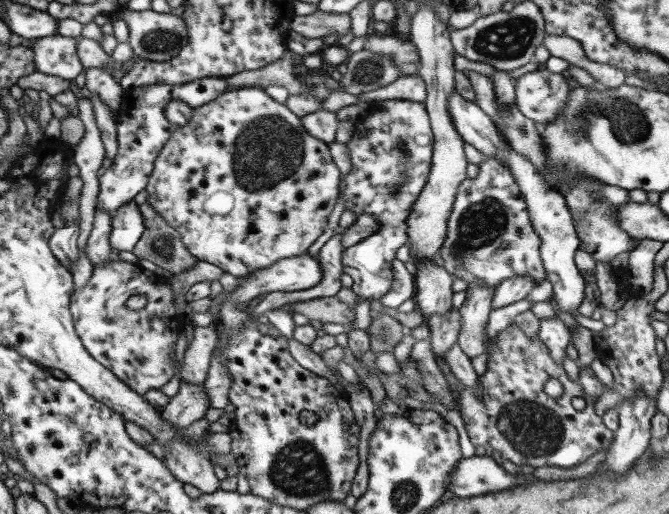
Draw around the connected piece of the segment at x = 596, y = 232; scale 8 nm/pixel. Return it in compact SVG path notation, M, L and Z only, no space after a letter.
M574 178L572 185L569 182L561 185L561 193L565 197L568 210L572 213L574 229L580 239L578 249L586 249L595 261L609 264L616 255L634 250L638 241L630 238L618 226L618 207L630 203L628 191L616 186L596 183L592 178Z

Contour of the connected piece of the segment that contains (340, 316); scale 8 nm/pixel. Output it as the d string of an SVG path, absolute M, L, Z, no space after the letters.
M336 295L310 299L307 301L296 301L288 304L292 312L304 314L311 320L319 320L322 323L335 322L344 326L350 326L355 316L355 308L350 307L346 302L338 300Z

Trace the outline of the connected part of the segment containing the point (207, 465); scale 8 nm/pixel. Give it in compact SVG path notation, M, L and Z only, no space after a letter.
M200 418L190 426L183 428L178 437L172 437L168 447L164 448L166 455L163 462L166 468L174 475L174 478L181 483L196 486L202 491L202 494L210 494L220 489L220 480L214 475L214 465L212 465L209 456L206 456L206 449L202 448L208 448L210 452L216 452L218 455L231 452L232 437L230 433L208 432L209 425L210 421L206 418Z

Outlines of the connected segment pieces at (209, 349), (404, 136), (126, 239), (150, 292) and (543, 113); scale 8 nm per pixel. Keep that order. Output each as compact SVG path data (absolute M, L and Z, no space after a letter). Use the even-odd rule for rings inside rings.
M213 322L208 329L194 325L194 339L188 344L185 350L182 369L182 381L188 384L205 383L210 368L213 350L217 346L219 339L219 324Z
M408 100L374 101L369 105L370 115L354 119L354 135L347 142L347 150L353 164L352 170L342 176L341 194L346 199L345 209L351 209L357 216L374 215L380 223L380 228L371 237L363 238L354 246L343 250L343 271L353 279L352 291L357 296L377 300L390 292L393 272L392 262L396 259L398 248L408 241L407 220L411 208L424 186L432 168L434 134L431 130L430 118L424 103Z
M133 199L111 214L110 245L119 251L130 252L144 232L144 219L138 206Z
M112 261L106 266L93 268L88 284L73 292L70 298L70 312L73 318L76 335L84 348L102 366L109 368L124 384L128 384L134 392L145 396L150 390L160 390L164 384L172 380L176 368L173 366L176 342L183 329L190 323L184 313L174 303L172 285L168 278L156 275L138 264L126 261ZM144 294L147 304L141 310L131 310L126 307L130 296Z
M537 69L518 78L515 102L518 111L538 125L551 124L560 107L568 103L567 95L572 90L565 77Z

